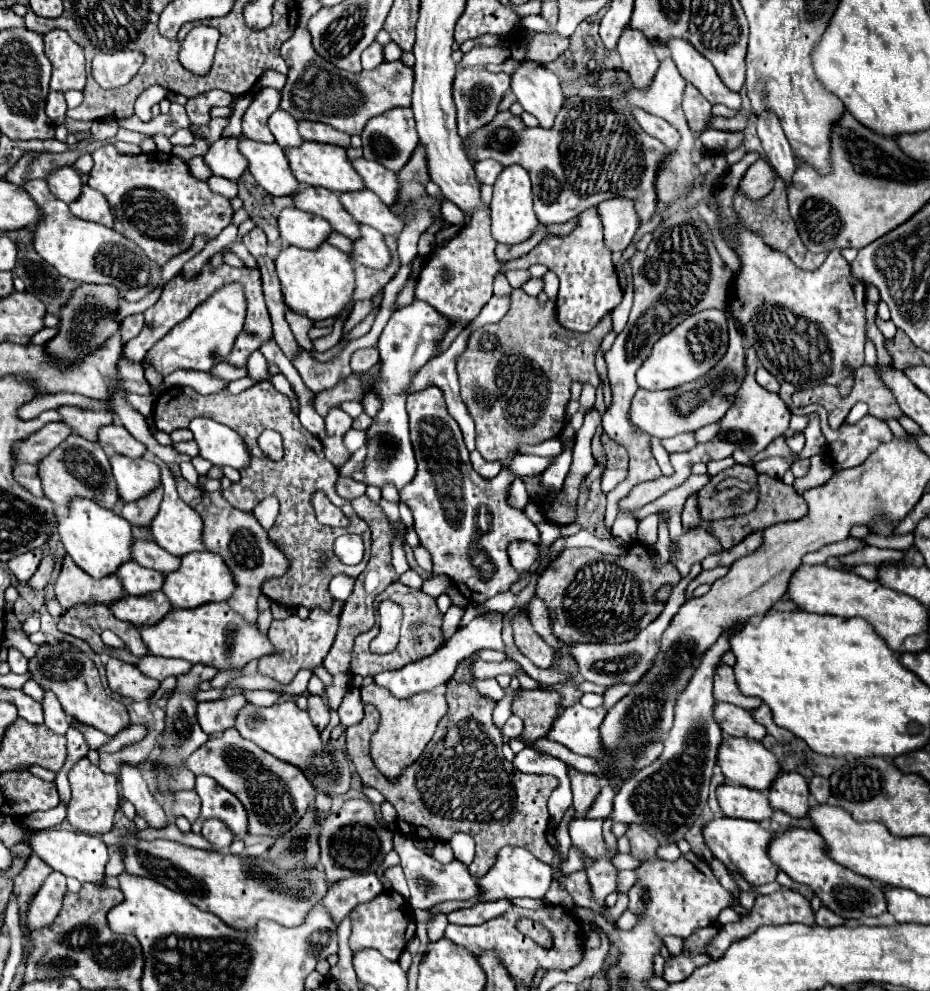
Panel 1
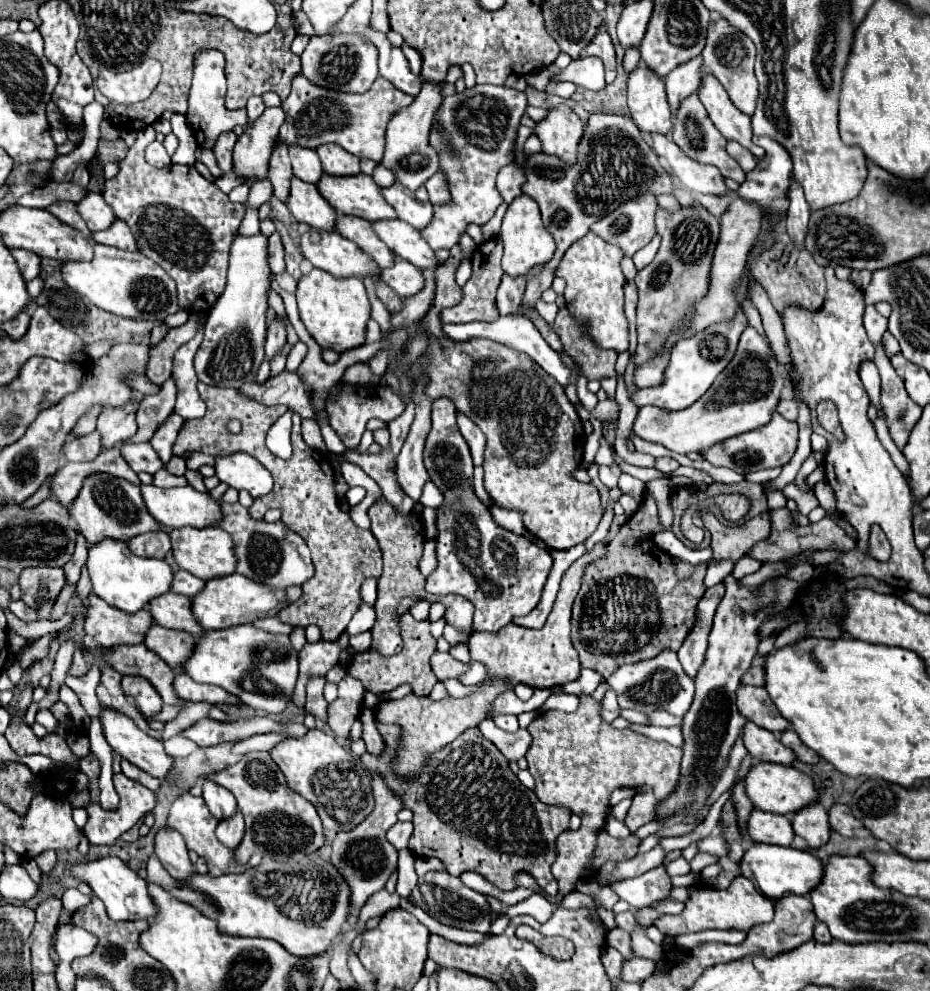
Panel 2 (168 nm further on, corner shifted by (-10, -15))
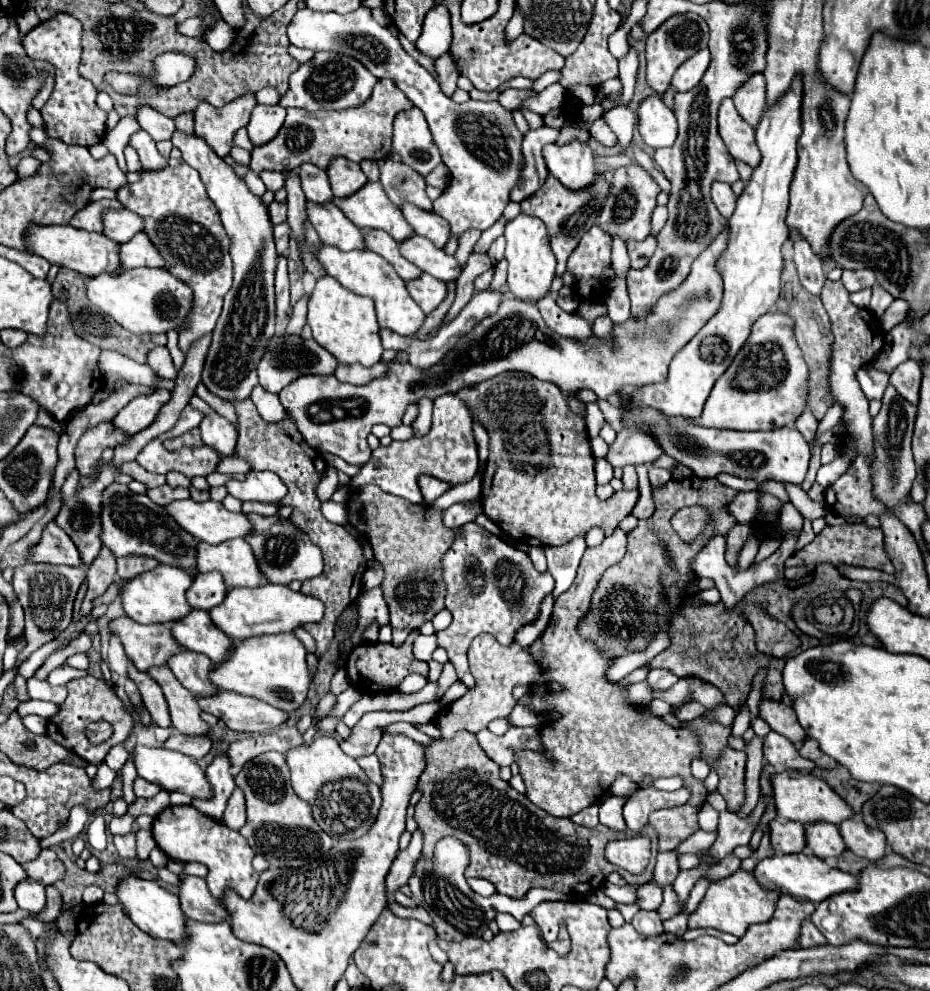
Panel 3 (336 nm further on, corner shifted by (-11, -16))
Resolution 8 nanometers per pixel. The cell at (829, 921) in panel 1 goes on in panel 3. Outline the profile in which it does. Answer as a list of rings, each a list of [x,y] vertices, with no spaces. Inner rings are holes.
[[[803,920],[797,942],[799,942],[799,946],[807,948],[807,946],[815,946],[815,944],[825,944],[827,940],[821,936],[821,932],[815,928],[815,924],[811,924],[811,920]]]

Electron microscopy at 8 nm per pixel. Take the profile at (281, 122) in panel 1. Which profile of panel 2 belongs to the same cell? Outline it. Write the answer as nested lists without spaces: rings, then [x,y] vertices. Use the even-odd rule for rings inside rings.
[[[290,145],[288,151],[290,151],[294,175],[306,183],[316,183],[322,175],[322,165],[316,151],[302,145]]]

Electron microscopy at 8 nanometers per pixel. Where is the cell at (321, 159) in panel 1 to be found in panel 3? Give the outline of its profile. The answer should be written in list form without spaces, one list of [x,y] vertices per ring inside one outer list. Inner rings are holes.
[[[379,182],[365,184],[351,200],[333,200],[343,214],[361,230],[385,230],[397,242],[413,236],[399,206],[391,204]]]

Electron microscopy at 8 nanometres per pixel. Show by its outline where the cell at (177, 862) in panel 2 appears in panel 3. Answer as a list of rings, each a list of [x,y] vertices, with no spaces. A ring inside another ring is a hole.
[[[185,878],[179,884],[179,900],[185,916],[195,922],[223,922],[229,918],[229,910],[211,896],[205,878]]]

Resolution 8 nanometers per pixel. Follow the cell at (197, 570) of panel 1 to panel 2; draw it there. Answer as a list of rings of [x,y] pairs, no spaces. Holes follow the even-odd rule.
[[[232,573],[232,575],[226,575],[226,577],[214,577],[214,579],[206,581],[206,587],[192,597],[192,615],[198,621],[198,625],[206,631],[208,629],[226,629],[226,627],[232,627],[232,625],[238,625],[238,623],[253,623],[258,618],[273,617],[286,608],[285,600],[286,591],[266,587],[266,585],[256,583],[252,579],[244,579],[244,575]]]

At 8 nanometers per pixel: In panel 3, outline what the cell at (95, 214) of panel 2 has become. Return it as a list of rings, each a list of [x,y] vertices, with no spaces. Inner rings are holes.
[[[131,210],[105,212],[103,224],[105,224],[105,236],[109,236],[119,244],[129,242],[135,234],[143,232],[143,218]]]

